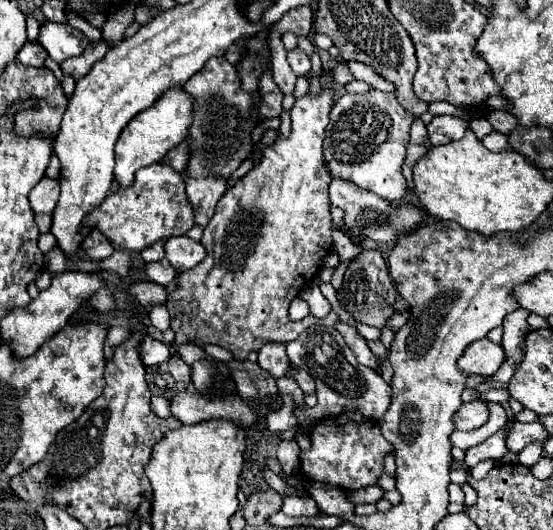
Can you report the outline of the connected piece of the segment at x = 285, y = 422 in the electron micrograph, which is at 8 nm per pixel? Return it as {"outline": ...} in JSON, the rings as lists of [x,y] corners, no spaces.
{"outline":[[[280,393],[283,407],[266,418],[267,428],[272,432],[285,431],[297,427],[297,420],[294,416],[294,401],[291,396]]]}

